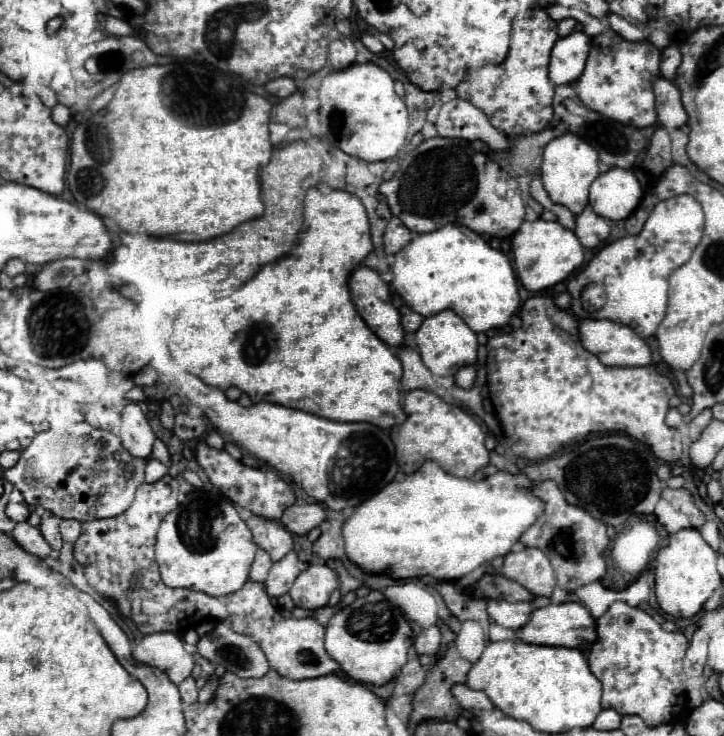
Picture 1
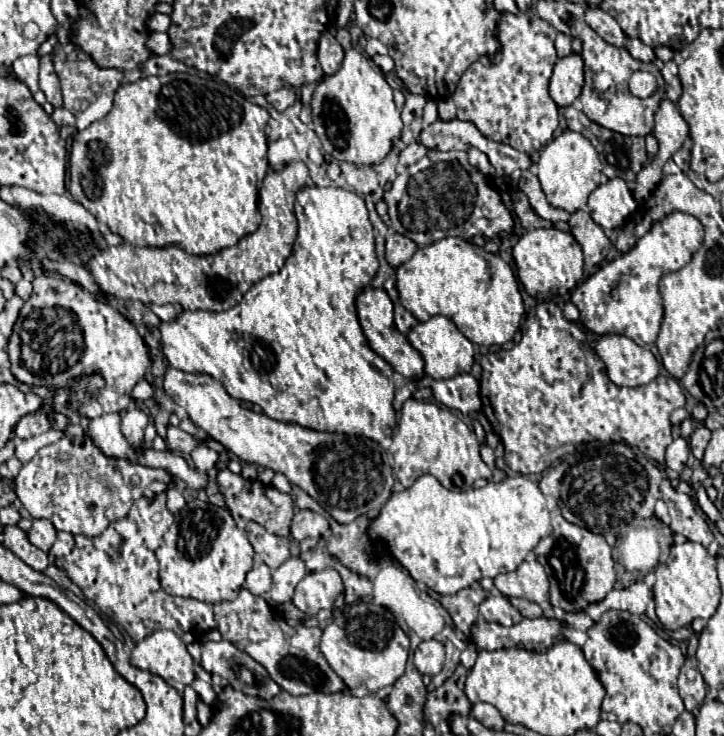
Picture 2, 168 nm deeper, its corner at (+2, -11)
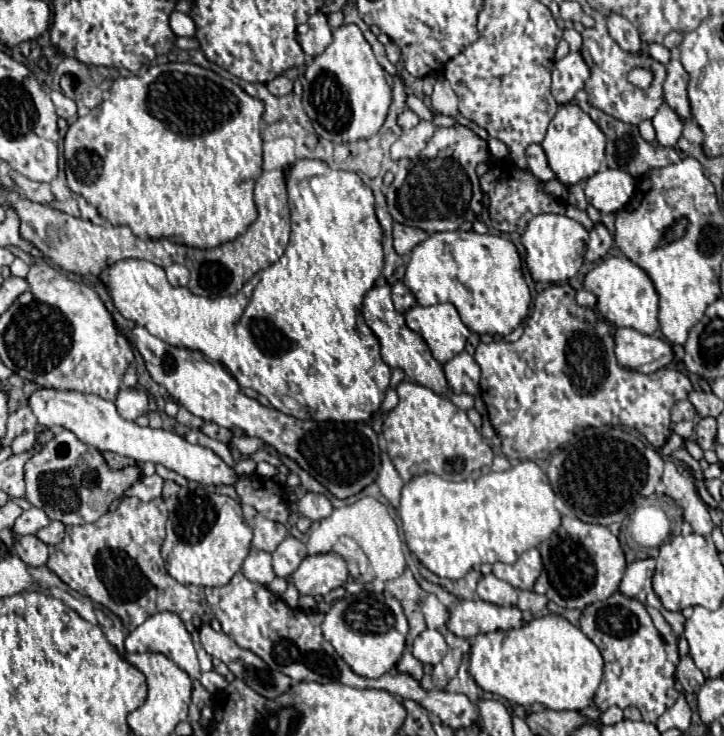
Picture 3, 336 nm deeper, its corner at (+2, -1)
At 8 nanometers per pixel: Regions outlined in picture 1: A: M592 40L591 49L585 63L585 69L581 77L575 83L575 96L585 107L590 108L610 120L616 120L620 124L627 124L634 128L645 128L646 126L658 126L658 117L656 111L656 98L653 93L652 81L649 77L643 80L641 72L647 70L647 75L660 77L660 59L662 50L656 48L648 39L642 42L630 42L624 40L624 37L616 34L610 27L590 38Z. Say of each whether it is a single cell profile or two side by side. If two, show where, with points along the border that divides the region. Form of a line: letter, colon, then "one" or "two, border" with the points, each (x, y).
A: one

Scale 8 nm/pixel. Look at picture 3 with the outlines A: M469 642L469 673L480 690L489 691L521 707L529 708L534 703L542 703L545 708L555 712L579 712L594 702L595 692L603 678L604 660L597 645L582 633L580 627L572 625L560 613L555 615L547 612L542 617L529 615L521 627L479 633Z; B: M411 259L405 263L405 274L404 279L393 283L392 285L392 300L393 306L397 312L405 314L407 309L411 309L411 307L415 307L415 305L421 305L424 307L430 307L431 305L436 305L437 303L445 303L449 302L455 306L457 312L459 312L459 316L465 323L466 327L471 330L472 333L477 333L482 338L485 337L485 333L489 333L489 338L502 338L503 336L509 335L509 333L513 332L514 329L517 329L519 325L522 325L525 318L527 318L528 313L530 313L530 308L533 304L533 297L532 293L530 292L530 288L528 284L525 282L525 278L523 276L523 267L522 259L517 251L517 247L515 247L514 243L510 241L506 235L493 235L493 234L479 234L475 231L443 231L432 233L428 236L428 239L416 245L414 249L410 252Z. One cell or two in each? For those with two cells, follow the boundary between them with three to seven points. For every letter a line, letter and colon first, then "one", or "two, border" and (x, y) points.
A: one
B: two, border (403, 279), (404, 284), (416, 299), (417, 304)

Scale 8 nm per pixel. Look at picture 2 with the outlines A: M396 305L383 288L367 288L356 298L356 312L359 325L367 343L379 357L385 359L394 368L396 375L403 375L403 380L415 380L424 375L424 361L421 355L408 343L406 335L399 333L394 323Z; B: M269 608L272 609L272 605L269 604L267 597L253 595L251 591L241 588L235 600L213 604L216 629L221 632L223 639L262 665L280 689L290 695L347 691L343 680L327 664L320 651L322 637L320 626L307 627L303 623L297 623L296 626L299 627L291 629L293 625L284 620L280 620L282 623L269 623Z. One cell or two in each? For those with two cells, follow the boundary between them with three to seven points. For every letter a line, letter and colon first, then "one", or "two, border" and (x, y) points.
A: one
B: one

